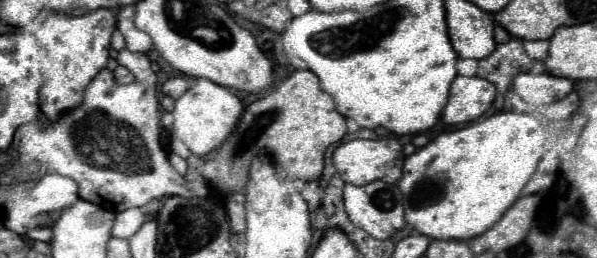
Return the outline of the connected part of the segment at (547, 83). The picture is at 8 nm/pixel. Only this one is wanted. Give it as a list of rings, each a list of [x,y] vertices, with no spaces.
[[[519,73],[513,79],[513,91],[527,103],[545,105],[567,97],[573,91],[573,81],[549,73],[541,73],[541,75]]]

